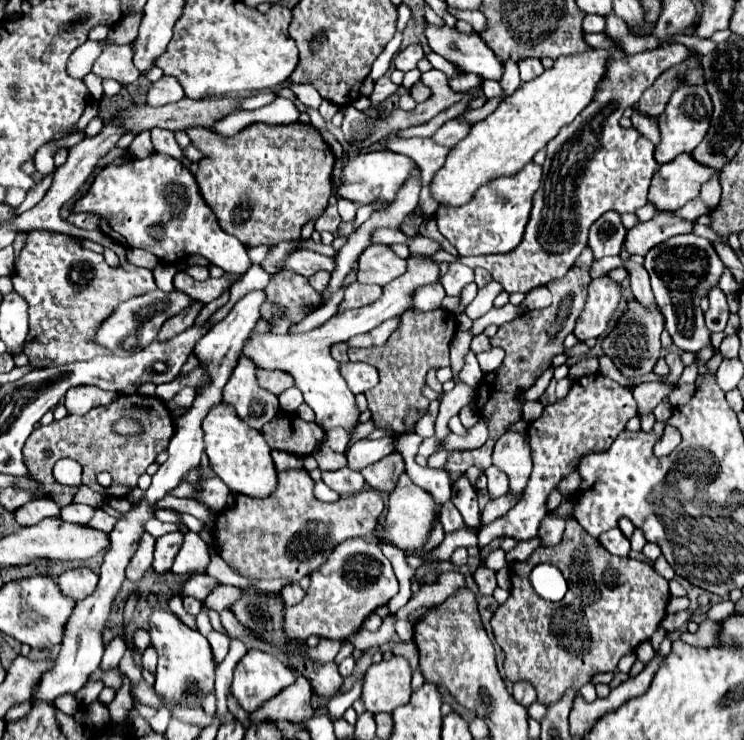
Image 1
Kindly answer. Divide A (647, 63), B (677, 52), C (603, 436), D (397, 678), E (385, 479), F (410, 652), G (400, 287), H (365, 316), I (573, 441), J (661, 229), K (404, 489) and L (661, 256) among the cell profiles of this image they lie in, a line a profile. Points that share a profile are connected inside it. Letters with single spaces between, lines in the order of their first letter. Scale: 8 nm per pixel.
A B
C I
D
E
F
G H
J
K
L

